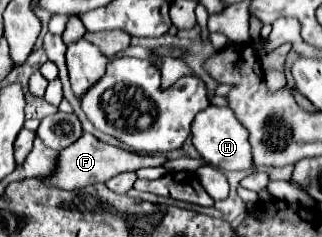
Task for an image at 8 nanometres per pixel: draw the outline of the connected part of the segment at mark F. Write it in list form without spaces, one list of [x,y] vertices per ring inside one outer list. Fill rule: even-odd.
[[[83,133],[75,143],[71,143],[69,147],[65,147],[57,153],[55,171],[47,177],[41,177],[41,181],[47,183],[49,187],[59,187],[59,189],[71,191],[71,189],[81,189],[81,187],[93,185],[93,183],[105,183],[107,179],[111,179],[113,175],[119,175],[123,171],[137,171],[141,167],[159,167],[165,161],[167,159],[161,155],[137,155],[137,153],[101,143],[91,133]]]

